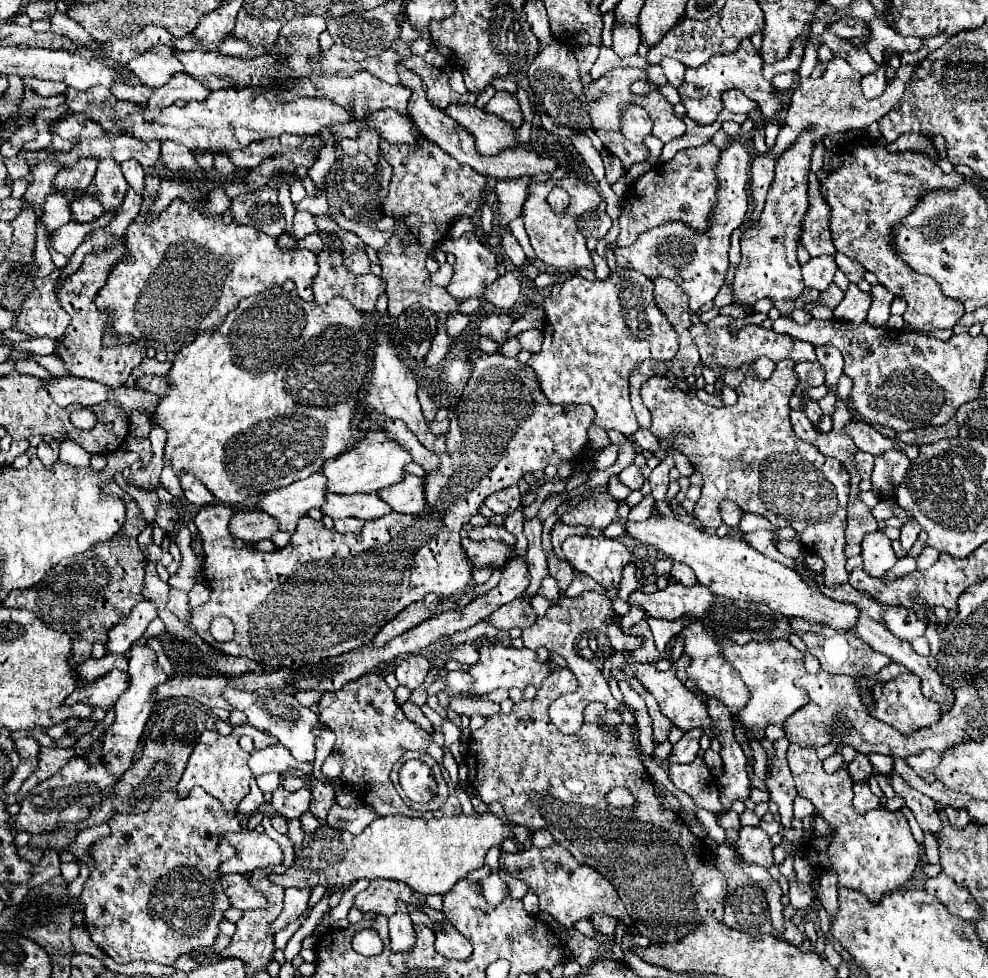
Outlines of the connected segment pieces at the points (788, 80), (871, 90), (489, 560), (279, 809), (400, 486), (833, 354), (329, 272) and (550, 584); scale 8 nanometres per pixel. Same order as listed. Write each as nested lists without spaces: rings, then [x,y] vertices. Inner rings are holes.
[[[789,71],[789,73],[781,73],[775,75],[772,79],[772,86],[777,89],[777,91],[787,91],[795,85],[795,71]]]
[[[879,67],[879,71],[875,71],[875,73],[867,75],[867,77],[863,77],[861,87],[863,87],[863,95],[865,95],[867,99],[879,97],[879,95],[885,91],[885,87],[887,87],[887,81],[885,81],[885,67]]]
[[[466,537],[462,538],[461,545],[477,569],[481,567],[503,569],[511,559],[517,557],[515,547],[507,547],[505,543],[491,539],[477,542]]]
[[[279,787],[273,791],[271,805],[273,805],[273,811],[277,815],[283,815],[285,819],[301,817],[305,811],[309,811],[309,791],[299,789],[295,793],[289,793],[283,787]]]
[[[403,473],[403,481],[377,491],[377,495],[397,513],[421,513],[425,509],[423,479]]]
[[[815,347],[817,351],[817,359],[819,363],[825,367],[827,375],[825,375],[825,385],[833,385],[839,381],[839,377],[843,375],[843,355],[839,349],[835,347]]]
[[[321,251],[317,253],[319,259],[319,275],[313,283],[313,293],[317,303],[327,303],[333,297],[343,297],[353,303],[355,309],[363,313],[371,313],[379,295],[385,291],[383,279],[367,273],[367,275],[353,275],[341,263],[341,251]]]
[[[549,575],[549,577],[543,579],[543,583],[541,583],[541,587],[539,587],[537,593],[539,593],[541,597],[549,599],[551,603],[557,603],[557,599],[559,599],[559,585],[557,585],[557,581]]]

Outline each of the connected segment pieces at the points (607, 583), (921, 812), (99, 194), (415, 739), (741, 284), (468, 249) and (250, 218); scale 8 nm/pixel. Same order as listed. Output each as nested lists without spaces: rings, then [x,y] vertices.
[[[573,535],[563,543],[573,569],[593,577],[603,589],[617,589],[623,567],[631,561],[629,549],[617,539]]]
[[[891,773],[889,783],[891,783],[891,787],[895,789],[895,793],[905,799],[905,805],[907,805],[907,807],[911,809],[911,813],[915,815],[915,819],[917,819],[917,823],[921,825],[923,833],[929,831],[929,833],[933,833],[933,835],[937,837],[939,831],[943,829],[943,823],[941,823],[941,819],[939,819],[939,809],[937,809],[935,801],[931,801],[927,795],[915,791],[915,789],[913,789],[901,775],[897,775],[897,773]]]
[[[113,159],[99,161],[97,175],[93,183],[87,187],[87,191],[103,203],[105,211],[115,211],[123,203],[127,191],[127,181],[121,173],[119,163]]]
[[[367,673],[359,679],[347,683],[333,693],[323,693],[317,701],[319,721],[325,723],[335,735],[335,753],[343,755],[341,781],[347,785],[363,805],[373,807],[379,815],[403,815],[403,799],[395,791],[390,780],[392,763],[409,751],[429,753],[439,765],[443,765],[443,749],[433,741],[433,737],[419,725],[405,719],[401,707],[395,703],[393,691],[383,681],[383,675]]]
[[[811,131],[801,133],[797,143],[791,145],[777,161],[775,181],[771,183],[771,189],[767,193],[767,203],[765,203],[765,209],[761,213],[761,219],[755,227],[749,227],[741,237],[741,263],[735,271],[735,281],[733,281],[733,293],[737,295],[737,303],[739,303],[739,295],[741,295],[743,305],[753,305],[757,299],[769,297],[775,303],[775,307],[781,311],[781,315],[787,315],[789,311],[793,311],[793,301],[805,289],[801,265],[797,261],[797,245],[799,245],[799,231],[801,231],[803,215],[805,215],[807,205],[809,205],[809,201],[807,201],[807,171],[809,171],[811,151],[813,151],[815,139],[817,139],[815,133],[811,133]]]
[[[463,233],[459,239],[445,238],[443,241],[440,249],[455,255],[455,273],[447,285],[447,293],[455,301],[465,301],[469,297],[481,299],[485,285],[497,279],[493,253],[473,233]]]
[[[263,187],[255,193],[237,195],[231,203],[235,223],[255,227],[271,237],[285,233],[285,217],[277,199],[277,189]]]

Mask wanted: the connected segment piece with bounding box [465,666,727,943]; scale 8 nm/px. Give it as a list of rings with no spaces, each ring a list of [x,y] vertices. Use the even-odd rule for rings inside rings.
[[[557,666],[551,677],[543,681],[543,687],[537,691],[533,701],[515,703],[509,715],[497,713],[489,717],[481,729],[471,733],[465,765],[469,767],[469,783],[477,795],[487,805],[491,801],[499,801],[513,825],[523,825],[531,831],[551,831],[555,841],[569,849],[579,863],[597,869],[617,889],[639,935],[651,939],[651,943],[677,941],[695,929],[695,925],[699,925],[705,917],[723,919],[723,901],[727,891],[725,877],[715,871],[713,851],[705,845],[705,841],[695,837],[677,813],[661,809],[661,803],[653,791],[653,781],[647,775],[635,747],[637,723],[619,727],[619,739],[615,739],[599,725],[597,719],[605,719],[607,725],[617,727],[621,713],[605,709],[603,703],[589,703],[585,707],[581,729],[575,735],[563,735],[551,723],[547,709],[567,691],[577,691],[577,680],[569,669]],[[611,787],[627,787],[639,799],[639,805],[631,809],[611,807],[605,799],[605,793],[609,793]]]

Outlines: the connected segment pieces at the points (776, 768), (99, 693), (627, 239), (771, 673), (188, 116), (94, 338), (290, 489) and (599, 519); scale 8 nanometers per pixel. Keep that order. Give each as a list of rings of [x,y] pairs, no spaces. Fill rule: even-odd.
[[[787,739],[775,741],[775,751],[777,757],[773,761],[767,761],[767,779],[765,785],[769,789],[771,801],[779,805],[779,815],[781,815],[781,825],[785,829],[791,829],[793,821],[793,799],[797,797],[793,777],[789,775],[789,767],[785,761],[785,751],[787,751]]]
[[[113,669],[111,673],[99,677],[93,683],[87,683],[79,687],[79,691],[73,691],[67,697],[67,703],[85,703],[89,707],[99,707],[103,711],[111,711],[123,691],[127,691],[127,673],[119,669]]]
[[[701,145],[679,151],[675,159],[667,163],[659,163],[647,173],[643,173],[631,187],[629,195],[621,203],[619,215],[619,237],[617,247],[627,247],[635,242],[637,235],[653,229],[661,223],[669,223],[671,219],[679,219],[687,223],[695,231],[709,229],[709,213],[717,201],[717,179],[715,179],[715,163],[719,159],[719,147]]]
[[[715,635],[723,657],[741,673],[743,683],[747,685],[751,699],[735,717],[743,727],[767,727],[767,725],[783,725],[789,715],[793,715],[799,707],[807,703],[807,695],[795,687],[795,679],[805,673],[803,653],[797,651],[787,639],[765,639],[755,643],[737,645],[733,639],[723,635]]]
[[[219,89],[213,91],[205,101],[189,101],[185,107],[171,105],[159,113],[159,117],[153,123],[143,121],[143,111],[141,107],[135,115],[129,115],[125,119],[115,119],[113,107],[109,105],[91,105],[85,113],[103,125],[105,131],[111,129],[121,129],[129,133],[131,137],[139,141],[177,141],[185,145],[191,151],[197,149],[243,149],[253,141],[263,141],[269,137],[281,137],[285,133],[289,135],[315,135],[323,127],[329,127],[333,123],[347,123],[353,119],[353,113],[349,109],[343,109],[331,101],[323,99],[309,99],[309,97],[299,97],[289,103],[279,103],[277,95],[283,89],[253,89],[251,95],[247,95],[247,89]]]
[[[125,243],[107,247],[103,251],[97,251],[93,255],[87,255],[83,265],[79,267],[79,271],[75,271],[73,275],[69,275],[65,279],[65,283],[61,285],[57,299],[61,303],[61,307],[71,315],[71,323],[63,335],[63,339],[55,341],[55,355],[65,363],[67,371],[73,377],[81,377],[81,379],[93,379],[99,383],[105,383],[109,387],[121,387],[125,385],[125,381],[129,379],[131,371],[135,365],[141,363],[141,359],[145,357],[145,345],[143,341],[137,341],[133,345],[115,345],[115,347],[103,347],[101,345],[101,337],[103,337],[103,327],[105,325],[113,325],[113,317],[107,313],[97,311],[95,307],[95,295],[97,291],[105,285],[109,271],[113,269],[113,265],[121,259],[127,257],[127,247]]]
[[[313,473],[307,479],[295,481],[283,489],[265,493],[257,503],[257,509],[271,515],[279,523],[279,531],[293,533],[297,521],[307,515],[309,509],[321,507],[327,495],[327,479],[321,473]]]
[[[609,493],[593,495],[575,505],[569,513],[563,513],[561,521],[565,525],[585,525],[605,529],[615,519],[617,507],[619,507],[617,501]]]

